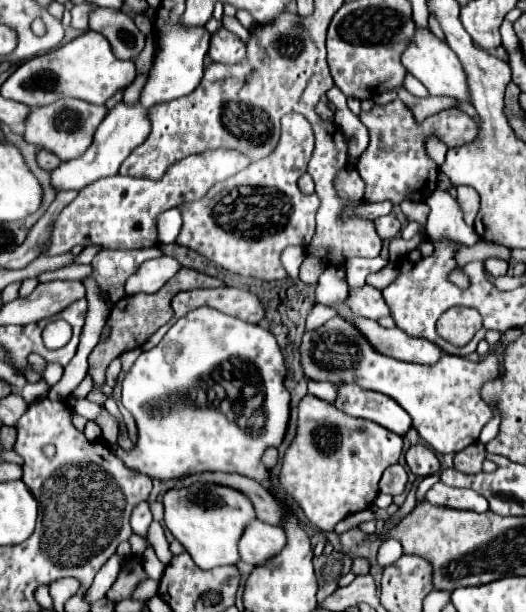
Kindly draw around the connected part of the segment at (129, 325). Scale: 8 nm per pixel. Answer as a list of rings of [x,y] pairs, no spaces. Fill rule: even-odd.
[[[181,267],[177,271],[177,275],[171,281],[167,281],[157,293],[153,293],[153,295],[139,293],[139,295],[123,297],[121,301],[117,301],[117,305],[113,305],[111,315],[109,315],[109,323],[111,323],[109,339],[105,343],[99,343],[89,355],[89,375],[93,377],[93,381],[97,385],[103,385],[105,383],[105,367],[109,367],[109,363],[113,359],[117,359],[123,351],[131,351],[135,347],[141,347],[161,325],[165,325],[171,319],[171,297],[175,293],[199,289],[199,287],[223,287],[223,285],[225,283],[221,279],[209,277],[209,275],[193,271],[189,267]]]

